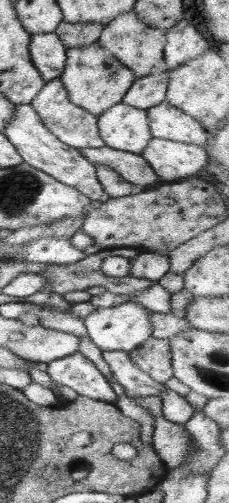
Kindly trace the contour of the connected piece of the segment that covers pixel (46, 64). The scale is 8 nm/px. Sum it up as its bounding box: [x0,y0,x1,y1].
[28,32,67,82]

